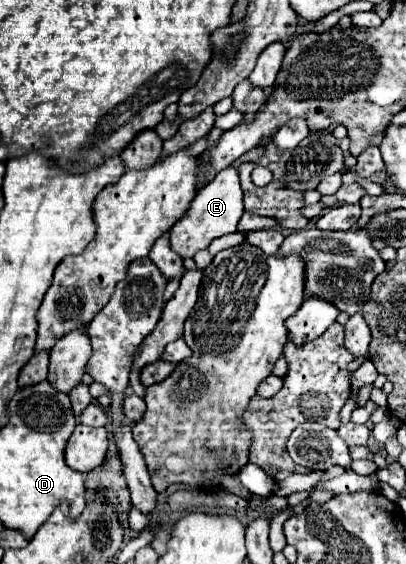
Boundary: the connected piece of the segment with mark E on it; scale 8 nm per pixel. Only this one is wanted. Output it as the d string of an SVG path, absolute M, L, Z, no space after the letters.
M227 166L213 178L213 182L209 182L197 192L187 216L181 218L171 228L169 242L171 242L173 252L177 252L183 260L193 258L195 252L205 250L211 244L211 240L237 232L237 222L241 214L243 214L243 190L239 184L239 170L233 166Z

